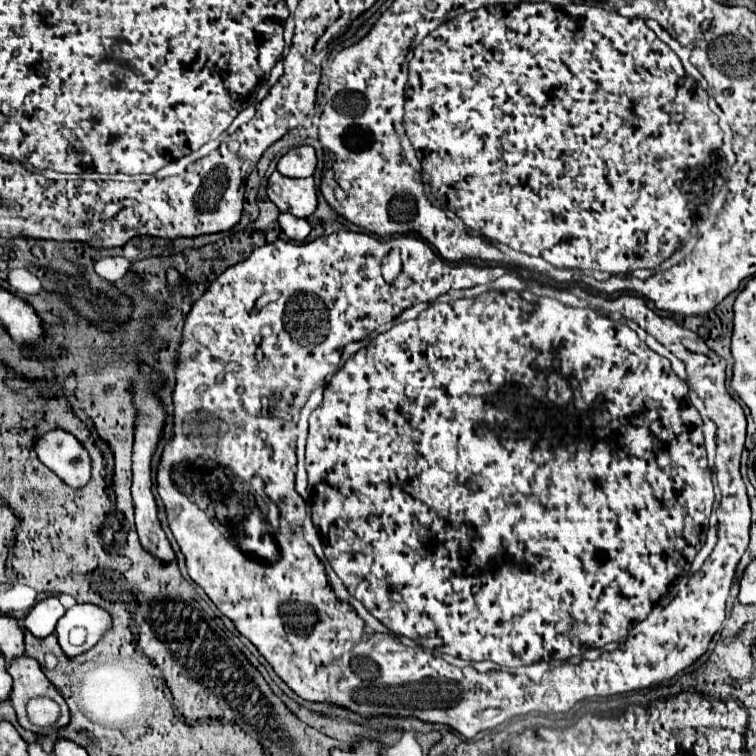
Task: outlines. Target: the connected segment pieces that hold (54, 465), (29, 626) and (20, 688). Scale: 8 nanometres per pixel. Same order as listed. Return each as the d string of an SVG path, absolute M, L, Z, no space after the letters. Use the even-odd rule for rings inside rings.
M62 429L44 433L36 441L40 461L70 487L82 487L90 479L90 457L78 439Z
M56 597L42 599L22 621L22 629L30 631L34 637L44 639L54 633L58 619L64 615L64 607Z
M26 655L14 659L10 665L8 665L8 673L10 677L14 679L14 689L12 689L12 695L10 695L10 701L16 709L16 715L18 715L18 723L26 729L26 731L32 731L36 735L50 735L52 731L58 731L62 727L68 725L70 721L70 713L68 713L68 705L64 701L64 697L58 693L58 689L46 679L46 675L42 673L40 665L36 659L30 659ZM38 695L46 695L50 699L54 699L60 707L62 707L62 715L58 719L58 725L52 727L52 729L44 729L44 727L36 727L28 721L26 717L26 703L32 699L32 697L38 697Z

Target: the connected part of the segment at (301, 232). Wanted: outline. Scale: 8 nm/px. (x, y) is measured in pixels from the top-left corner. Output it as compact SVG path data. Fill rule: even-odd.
M280 213L278 221L280 221L282 231L284 231L292 241L298 241L298 243L306 241L306 237L308 237L308 233L310 233L310 223L308 223L306 219L298 219L298 217L294 217L294 215Z

